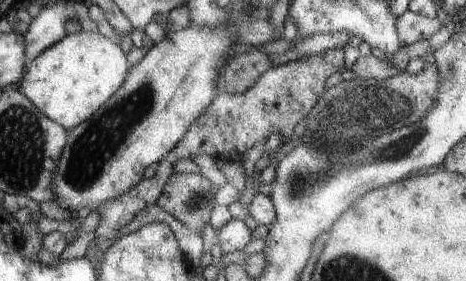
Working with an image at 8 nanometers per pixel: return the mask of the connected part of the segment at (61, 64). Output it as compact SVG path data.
M82 30L64 35L43 50L28 64L18 86L38 110L69 131L92 117L121 88L128 72L126 54L120 45L100 32Z

